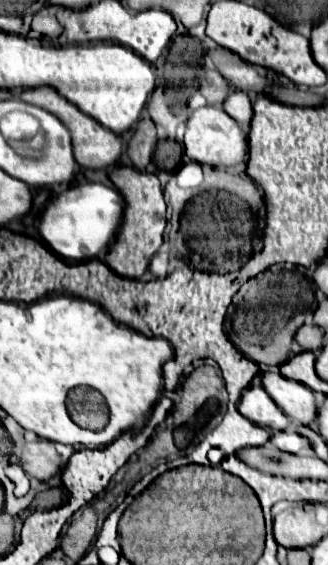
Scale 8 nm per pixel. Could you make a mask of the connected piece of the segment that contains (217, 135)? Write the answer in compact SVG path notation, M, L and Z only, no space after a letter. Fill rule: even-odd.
M205 106L197 108L187 122L185 130L185 154L199 164L209 164L209 166L237 166L247 160L247 136L243 130L237 126L237 122L225 112L215 106Z

